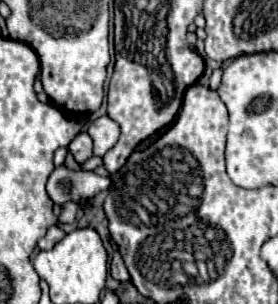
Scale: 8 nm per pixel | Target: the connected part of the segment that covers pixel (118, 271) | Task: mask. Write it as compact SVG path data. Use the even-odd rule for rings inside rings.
M118 252L112 256L112 262L110 262L110 274L112 274L112 278L118 280L118 282L128 282L128 280L130 280L128 270L126 270L126 266L124 266L124 262L122 262L122 258L120 258Z

